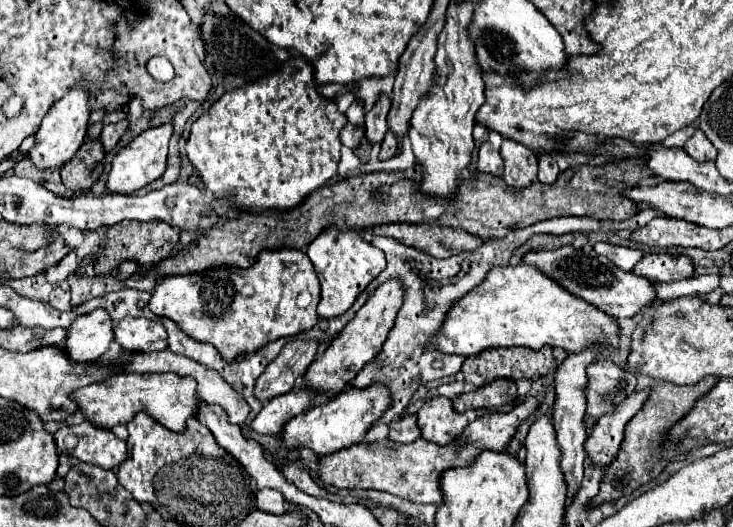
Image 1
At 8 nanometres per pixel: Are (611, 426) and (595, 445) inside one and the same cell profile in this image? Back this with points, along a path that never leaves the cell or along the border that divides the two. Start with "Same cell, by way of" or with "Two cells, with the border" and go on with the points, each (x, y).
Same cell, by way of (617, 441), (612, 445)

